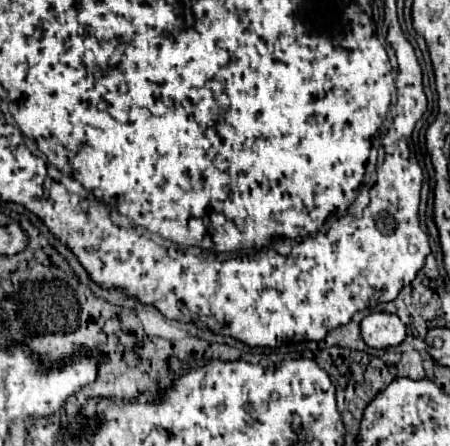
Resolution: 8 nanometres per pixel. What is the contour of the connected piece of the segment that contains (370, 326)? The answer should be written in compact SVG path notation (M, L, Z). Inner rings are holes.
M370 313L360 323L360 335L368 347L386 349L404 341L406 327L394 313Z

